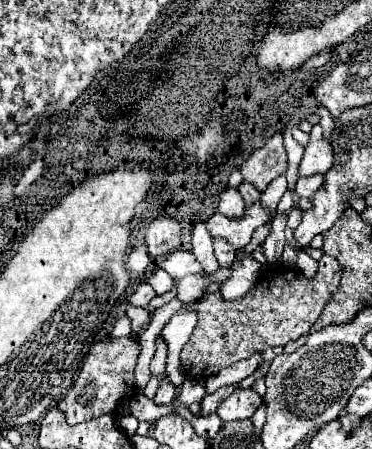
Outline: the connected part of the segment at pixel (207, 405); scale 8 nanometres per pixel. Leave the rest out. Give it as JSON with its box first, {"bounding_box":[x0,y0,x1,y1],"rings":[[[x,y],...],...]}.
{"bounding_box":[200,385,234,417],"rings":[[[228,385],[228,387],[220,387],[216,393],[212,395],[206,395],[202,401],[200,401],[200,417],[206,417],[210,413],[214,413],[218,409],[218,405],[234,391],[234,385]]]}

